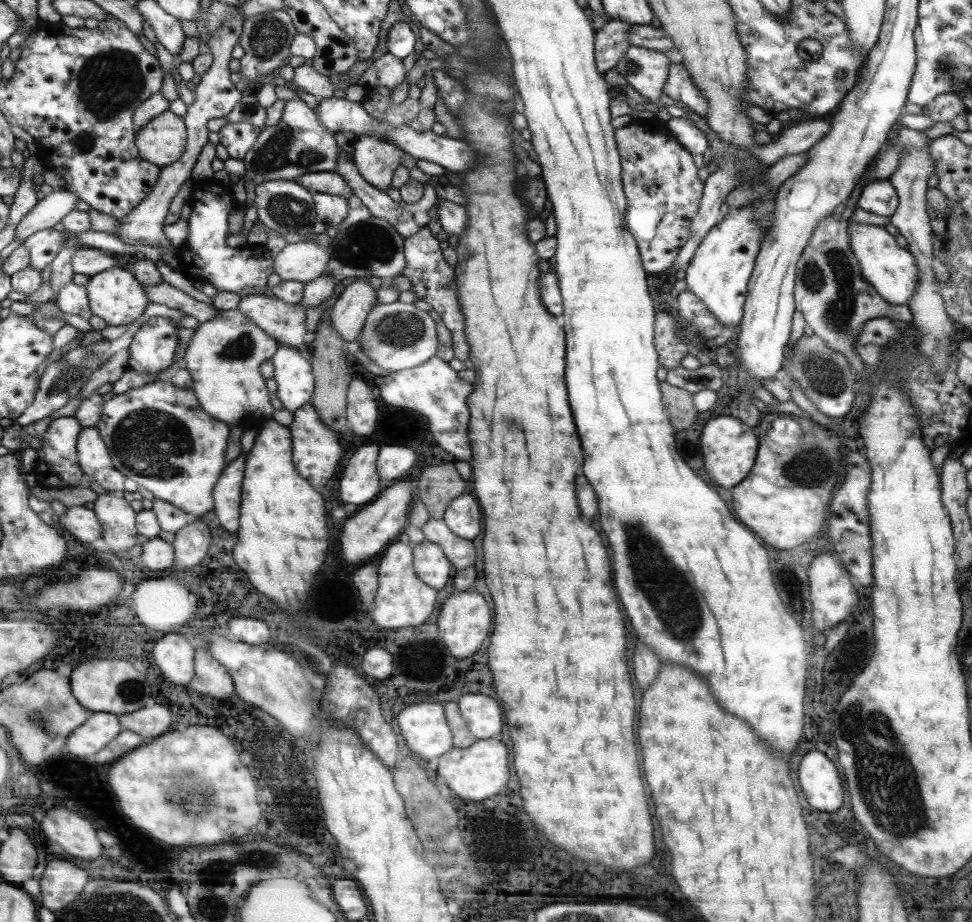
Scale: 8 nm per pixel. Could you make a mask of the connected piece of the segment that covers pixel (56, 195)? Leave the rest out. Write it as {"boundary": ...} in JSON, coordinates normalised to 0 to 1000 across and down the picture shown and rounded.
{"boundary":[[[69,204],[55,207],[21,243],[17,257],[26,265],[31,256],[40,251],[63,247],[65,240],[78,228],[80,217],[83,217],[82,213]]]}

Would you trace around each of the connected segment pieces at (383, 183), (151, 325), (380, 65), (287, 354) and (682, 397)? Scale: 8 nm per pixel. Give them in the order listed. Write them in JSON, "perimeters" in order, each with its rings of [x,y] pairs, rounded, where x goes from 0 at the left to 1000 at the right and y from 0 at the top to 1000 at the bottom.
{"perimeters":[[[[362,145],[360,155],[364,159],[363,177],[368,188],[385,204],[393,207],[401,204],[405,185],[414,179],[413,171],[418,165],[399,152],[377,145]]],[[[173,344],[154,345],[137,364],[131,400],[160,408],[178,397],[185,372],[183,358],[184,354]]],[[[396,57],[392,63],[387,64],[379,76],[377,75],[377,91],[391,91],[401,97],[407,95],[409,91],[419,85],[419,77],[416,74],[415,64],[409,64],[401,57]]],[[[290,374],[279,392],[289,443],[305,447],[313,438],[320,438],[324,414],[319,387],[302,376]]],[[[685,413],[681,414],[680,423],[681,434],[685,437],[692,463],[698,466],[710,464],[718,450],[717,444],[714,443],[713,426],[689,418]]]]}

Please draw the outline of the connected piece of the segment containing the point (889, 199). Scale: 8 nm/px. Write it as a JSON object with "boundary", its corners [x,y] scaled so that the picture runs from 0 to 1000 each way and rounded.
{"boundary":[[[899,195],[885,210],[883,225],[909,235],[918,235],[925,223],[925,213],[915,195]]]}

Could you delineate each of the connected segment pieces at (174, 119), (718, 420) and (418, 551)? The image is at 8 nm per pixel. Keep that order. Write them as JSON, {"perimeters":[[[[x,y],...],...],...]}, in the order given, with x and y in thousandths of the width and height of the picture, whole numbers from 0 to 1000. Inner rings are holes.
{"perimeters":[[[[175,118],[158,127],[142,140],[141,159],[150,176],[160,180],[170,181],[183,175],[191,164],[189,128],[177,124]]],[[[747,450],[730,454],[723,464],[720,479],[726,512],[743,529],[759,528],[771,516],[774,505],[778,505],[776,499],[779,499],[782,478],[774,463],[767,462],[761,453],[757,456],[753,450]]],[[[440,585],[425,590],[425,610],[430,626],[442,634],[442,638],[457,642],[457,636],[461,636],[459,631],[463,627],[465,612],[454,591]]]]}

